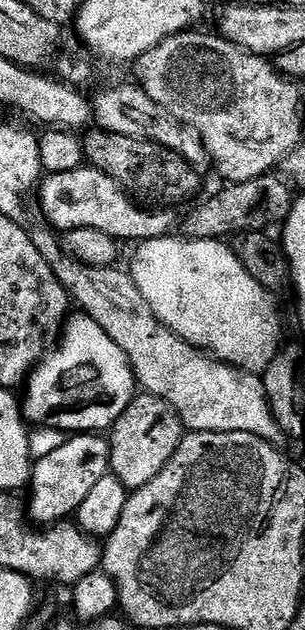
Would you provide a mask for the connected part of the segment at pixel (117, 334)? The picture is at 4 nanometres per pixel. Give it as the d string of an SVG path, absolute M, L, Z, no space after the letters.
M43 228L31 230L32 242L64 285L69 298L80 304L79 312L94 319L94 323L98 323L98 327L122 347L132 374L136 376L137 386L166 402L178 414L185 430L194 433L242 431L258 435L277 447L285 444L284 432L270 411L263 380L257 374L217 361L181 339L157 319L154 311L150 311L146 299L142 299L138 287L125 270L123 273L120 267L103 269L83 265L65 253L61 238L51 228Z

